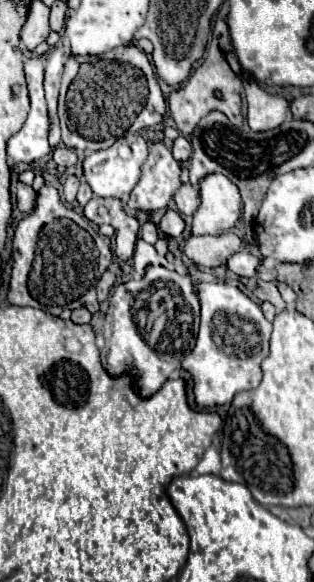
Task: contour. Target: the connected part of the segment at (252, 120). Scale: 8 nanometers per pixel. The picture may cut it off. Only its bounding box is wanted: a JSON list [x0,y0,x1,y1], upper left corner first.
[244,76,288,130]

